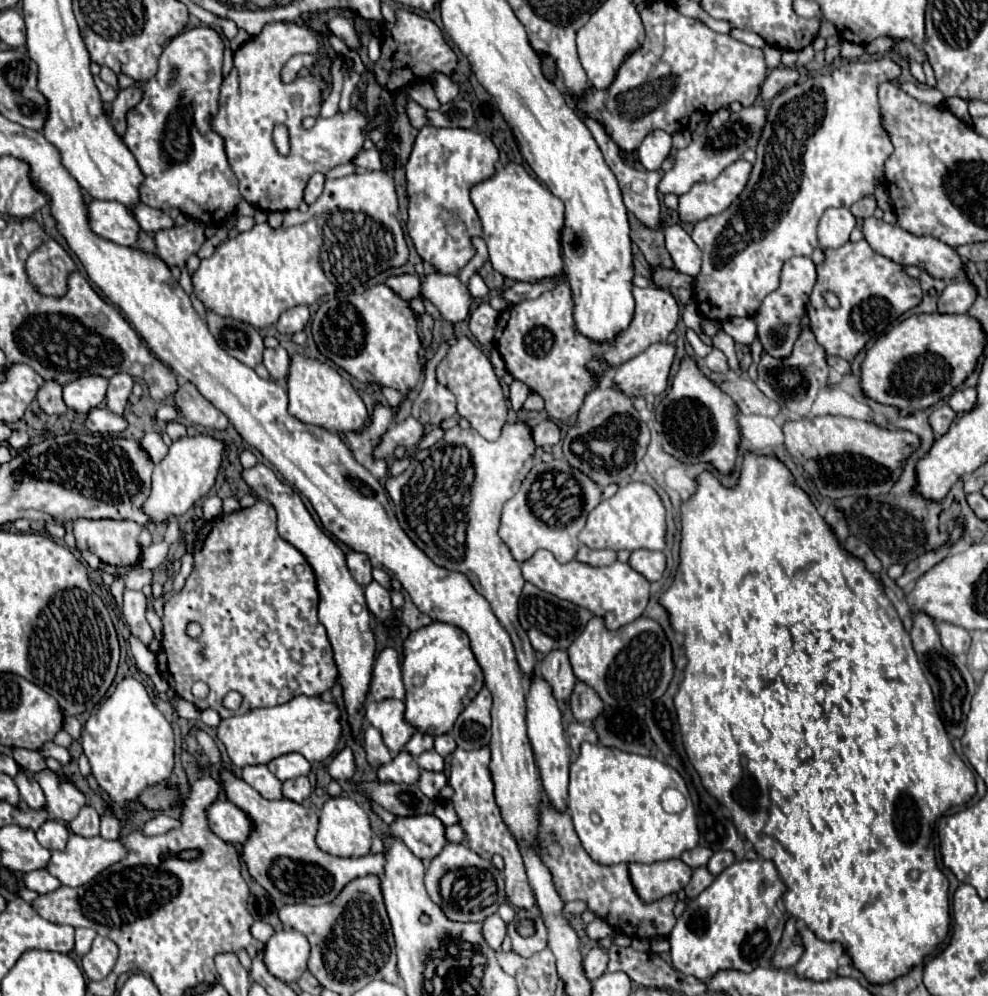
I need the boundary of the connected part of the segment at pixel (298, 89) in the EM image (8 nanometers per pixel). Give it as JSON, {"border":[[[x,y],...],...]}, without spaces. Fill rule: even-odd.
{"border":[[[267,23],[259,35],[251,37],[247,43],[243,43],[237,51],[235,51],[235,63],[231,73],[223,79],[221,85],[221,97],[219,97],[219,111],[211,121],[211,129],[215,133],[219,133],[225,141],[225,151],[229,157],[229,165],[233,169],[233,173],[239,179],[239,191],[243,195],[243,199],[247,203],[251,203],[253,207],[261,209],[261,211],[289,211],[289,209],[297,209],[299,203],[303,201],[303,189],[309,181],[309,177],[313,173],[327,173],[331,167],[349,163],[355,159],[355,155],[363,149],[363,141],[365,141],[365,133],[373,131],[377,125],[381,125],[387,119],[387,113],[379,113],[377,117],[367,117],[357,109],[349,109],[347,113],[337,111],[333,117],[329,119],[321,119],[319,117],[319,109],[321,109],[321,93],[325,89],[325,81],[319,75],[309,75],[309,77],[301,77],[299,81],[293,83],[283,83],[281,81],[281,67],[289,61],[289,57],[297,55],[297,53],[317,53],[319,51],[319,43],[315,39],[315,35],[297,25],[297,23]],[[313,115],[317,119],[315,127],[311,129],[303,129],[301,121],[305,117]],[[283,123],[289,129],[289,155],[281,157],[277,153],[277,147],[273,143],[273,127]]]}

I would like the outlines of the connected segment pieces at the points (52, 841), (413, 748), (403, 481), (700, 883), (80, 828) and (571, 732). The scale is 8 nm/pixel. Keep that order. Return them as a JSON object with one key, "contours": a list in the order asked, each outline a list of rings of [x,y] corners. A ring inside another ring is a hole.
{"contours":[[[[49,819],[45,821],[39,829],[37,829],[37,841],[47,847],[47,849],[63,849],[63,845],[67,845],[67,837],[69,837],[69,831],[65,827],[65,823],[61,821],[55,821],[55,819]]],[[[417,731],[417,733],[411,737],[411,741],[407,743],[405,749],[407,749],[415,759],[417,759],[423,751],[431,751],[431,749],[433,749],[433,737],[427,735],[427,733]]],[[[519,419],[513,423],[507,421],[497,441],[487,441],[475,429],[461,429],[457,425],[453,429],[447,429],[439,443],[419,451],[417,457],[409,463],[409,467],[401,475],[389,477],[385,483],[385,489],[393,499],[395,515],[403,531],[411,537],[411,541],[415,541],[415,545],[419,545],[419,549],[423,549],[437,565],[469,575],[473,587],[491,603],[495,617],[511,635],[517,661],[525,675],[531,675],[537,663],[535,651],[527,641],[527,633],[523,633],[517,621],[517,601],[525,581],[521,575],[521,565],[513,559],[509,547],[497,535],[497,529],[499,529],[503,503],[519,491],[519,485],[533,467],[533,455],[535,455],[533,427],[527,421],[519,421]]],[[[705,867],[695,869],[695,871],[693,871],[693,877],[691,877],[691,881],[689,881],[689,885],[685,887],[685,895],[687,895],[689,899],[695,899],[703,889],[707,889],[707,885],[711,885],[713,879],[715,879],[715,877],[713,877]]],[[[85,805],[69,823],[69,829],[81,837],[95,837],[99,833],[99,813],[93,807]]],[[[573,721],[573,723],[567,727],[567,739],[569,739],[571,751],[577,755],[577,753],[579,753],[579,745],[581,745],[583,741],[597,743],[597,733],[593,731],[591,725],[587,725],[587,723],[579,723],[579,721]]]]}

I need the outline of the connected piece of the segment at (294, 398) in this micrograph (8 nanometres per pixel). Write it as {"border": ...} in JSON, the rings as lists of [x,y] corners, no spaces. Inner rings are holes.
{"border":[[[295,353],[291,357],[291,365],[289,365],[289,413],[297,419],[301,419],[303,423],[311,423],[311,425],[319,425],[323,429],[329,431],[359,431],[367,425],[367,409],[365,403],[361,401],[361,397],[357,395],[357,391],[353,389],[353,385],[343,379],[331,365],[319,361],[319,359],[311,359],[307,355]]]}

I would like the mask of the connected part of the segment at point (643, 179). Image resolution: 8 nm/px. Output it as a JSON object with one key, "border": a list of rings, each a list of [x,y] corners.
{"border":[[[581,115],[581,117],[583,117],[583,121],[585,121],[585,125],[589,127],[589,131],[593,133],[593,137],[595,137],[599,149],[603,151],[603,155],[605,155],[605,163],[613,169],[613,173],[615,173],[617,179],[619,179],[619,187],[621,187],[621,193],[623,193],[623,201],[625,201],[627,211],[633,211],[635,217],[639,217],[639,221],[643,221],[647,227],[655,229],[655,221],[659,221],[657,185],[659,185],[659,181],[661,181],[661,173],[659,173],[659,171],[637,171],[637,169],[625,165],[625,163],[621,161],[621,157],[619,157],[619,147],[617,147],[617,145],[613,143],[613,139],[605,133],[603,125],[597,123],[595,119],[589,119],[587,115]]]}

